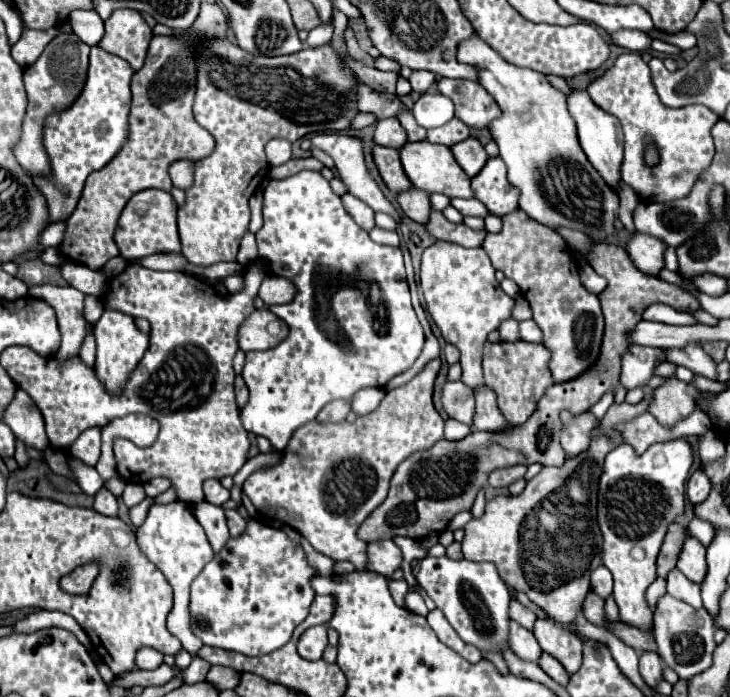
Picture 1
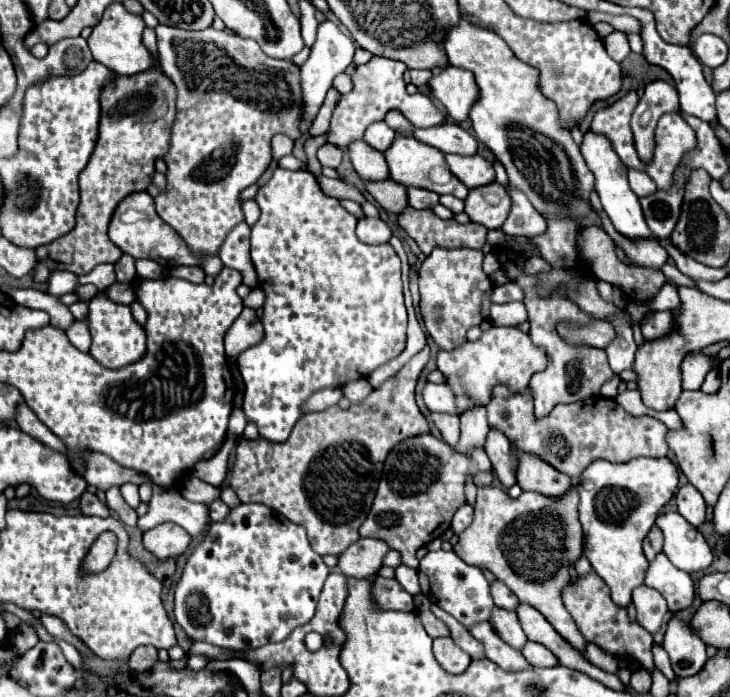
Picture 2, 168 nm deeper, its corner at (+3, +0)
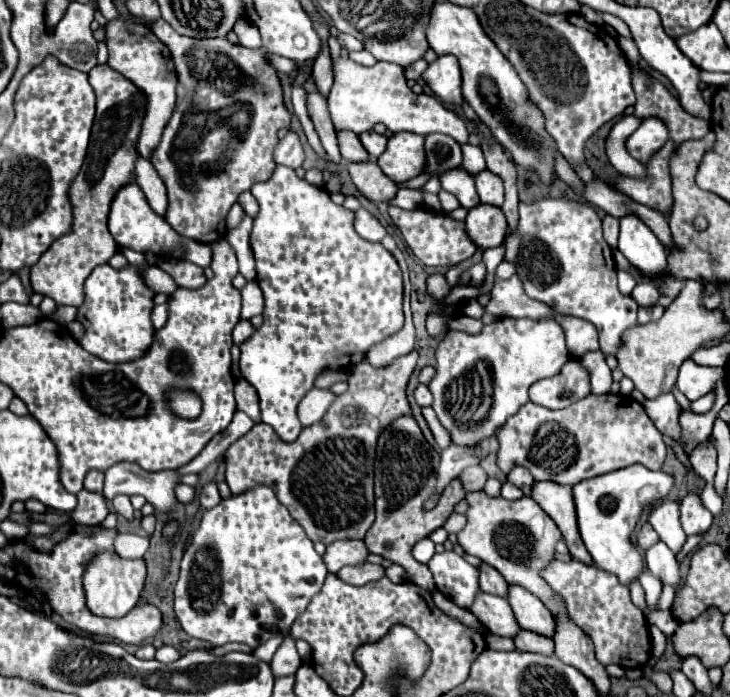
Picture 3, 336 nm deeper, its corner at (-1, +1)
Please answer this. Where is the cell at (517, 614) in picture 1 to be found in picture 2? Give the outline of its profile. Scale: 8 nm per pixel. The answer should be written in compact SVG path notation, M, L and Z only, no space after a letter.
M496 581L492 585L492 597L494 597L496 607L506 609L506 611L516 611L518 605L520 605L518 597L514 597L514 593L510 593L510 589L504 583L500 583L500 581Z

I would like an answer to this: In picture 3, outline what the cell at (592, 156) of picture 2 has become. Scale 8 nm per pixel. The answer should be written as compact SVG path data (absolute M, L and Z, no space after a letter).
M636 216L620 218L618 250L644 278L656 280L668 274L666 248L654 236L654 232L650 232L650 228Z

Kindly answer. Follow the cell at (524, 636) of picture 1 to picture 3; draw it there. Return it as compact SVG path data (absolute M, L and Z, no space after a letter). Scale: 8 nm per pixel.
M478 592L474 604L470 606L470 612L492 632L498 636L514 638L518 628L518 622L514 620L514 614L510 612L510 604L502 596L490 596L488 592Z

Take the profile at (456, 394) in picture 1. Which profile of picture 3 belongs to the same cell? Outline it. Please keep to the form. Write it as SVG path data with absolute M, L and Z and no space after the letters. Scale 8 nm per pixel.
M418 384L418 388L414 390L414 398L416 398L418 406L430 406L432 404L432 394L430 394L426 384Z

